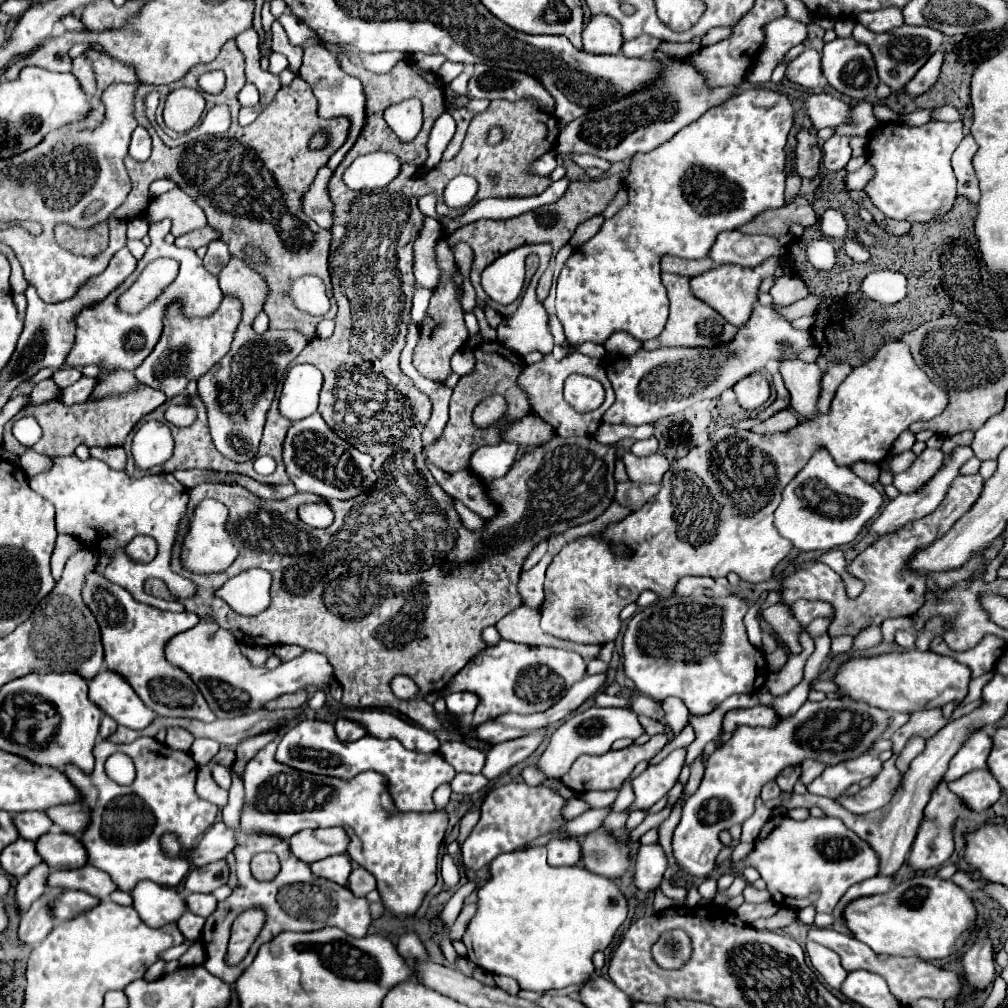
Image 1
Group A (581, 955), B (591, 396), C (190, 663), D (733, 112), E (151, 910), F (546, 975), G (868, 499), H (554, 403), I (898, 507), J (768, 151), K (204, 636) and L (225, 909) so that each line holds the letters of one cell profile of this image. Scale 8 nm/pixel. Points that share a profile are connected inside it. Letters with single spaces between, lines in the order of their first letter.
A F
B
C K
D J
E
G
H
I
L

